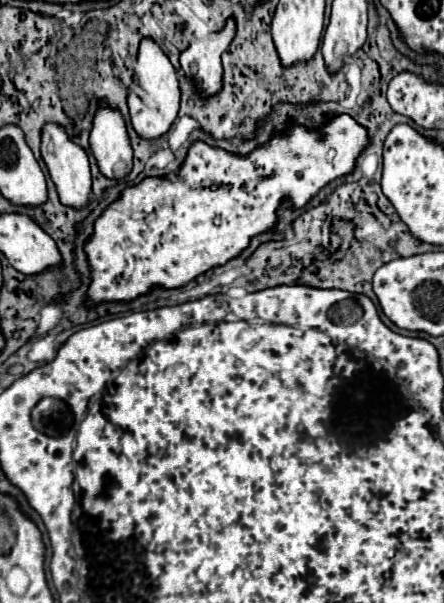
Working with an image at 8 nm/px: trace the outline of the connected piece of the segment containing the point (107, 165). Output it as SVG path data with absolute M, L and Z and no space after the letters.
M101 105L93 129L91 129L91 151L99 165L99 171L107 179L123 179L133 169L133 149L129 145L125 121L117 111Z

